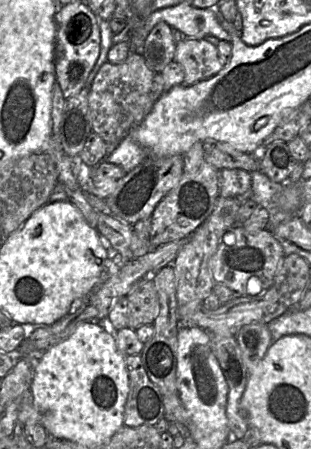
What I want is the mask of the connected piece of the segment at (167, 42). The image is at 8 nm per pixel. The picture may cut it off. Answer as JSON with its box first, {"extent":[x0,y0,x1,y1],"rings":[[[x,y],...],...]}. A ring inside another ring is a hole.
{"extent":[142,22,176,73],"rings":[[[166,22],[156,24],[143,44],[142,56],[148,68],[161,73],[174,61],[176,42],[170,25]]]}

